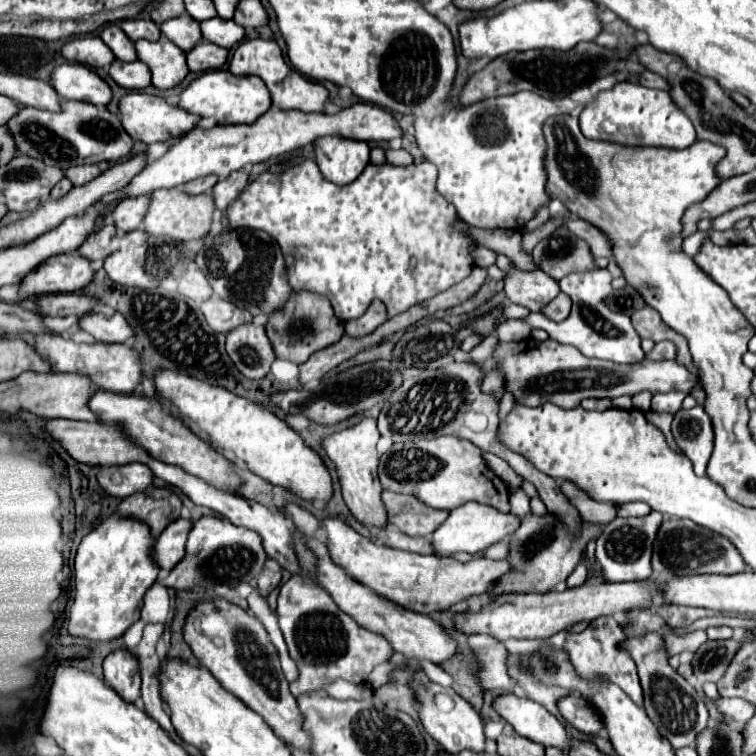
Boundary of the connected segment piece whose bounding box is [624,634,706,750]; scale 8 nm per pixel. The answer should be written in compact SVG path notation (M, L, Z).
M646 634L644 638L628 638L624 648L632 654L638 666L640 684L644 690L644 710L648 718L656 724L658 732L672 744L672 748L678 750L682 746L690 746L692 740L696 740L696 736L704 730L706 704L700 694L676 670L668 666L666 650L660 648L660 644L662 640L658 634Z

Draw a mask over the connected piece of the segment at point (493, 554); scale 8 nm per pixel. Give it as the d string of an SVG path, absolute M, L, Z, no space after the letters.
M503 541L497 544L490 546L485 553L486 558L490 558L492 560L502 560L506 559L509 551L509 542Z

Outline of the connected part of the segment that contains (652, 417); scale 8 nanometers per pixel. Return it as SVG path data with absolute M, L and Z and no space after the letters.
M646 412L644 414L656 428L660 428L662 430L662 434L666 436L666 442L668 442L668 446L670 448L674 448L674 450L678 450L678 446L676 446L676 442L674 442L674 438L672 438L672 432L670 432L670 422L672 422L672 416L670 414L658 414L658 412Z

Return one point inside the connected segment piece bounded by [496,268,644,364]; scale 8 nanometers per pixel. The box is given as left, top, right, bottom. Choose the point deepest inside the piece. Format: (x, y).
(598, 332)

